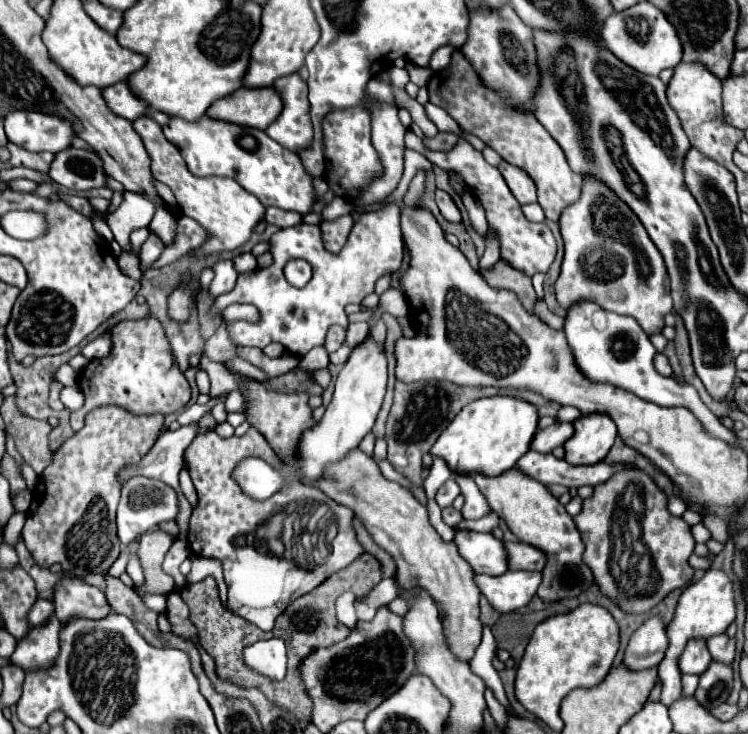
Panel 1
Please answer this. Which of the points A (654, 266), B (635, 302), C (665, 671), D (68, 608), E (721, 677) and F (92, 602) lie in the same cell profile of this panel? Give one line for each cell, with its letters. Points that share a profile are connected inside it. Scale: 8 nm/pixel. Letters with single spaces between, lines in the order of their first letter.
A B
C
D F
E

